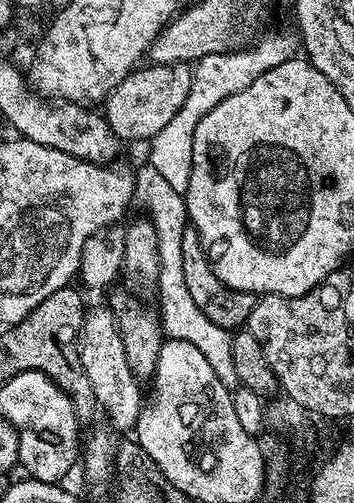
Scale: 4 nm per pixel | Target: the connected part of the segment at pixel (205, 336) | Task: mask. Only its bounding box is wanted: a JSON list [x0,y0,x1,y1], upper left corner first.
[134,163,241,391]

